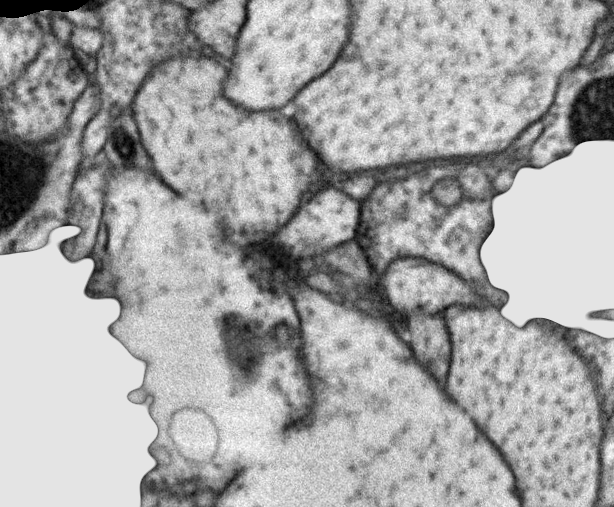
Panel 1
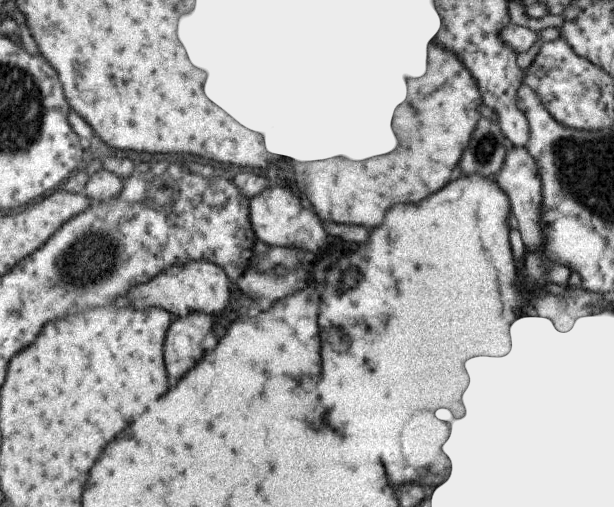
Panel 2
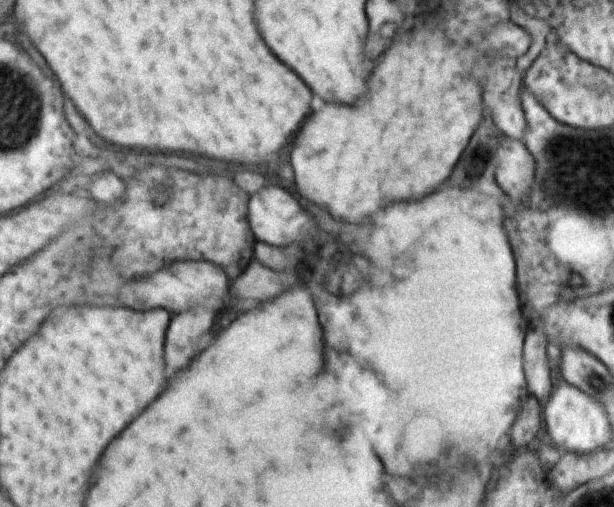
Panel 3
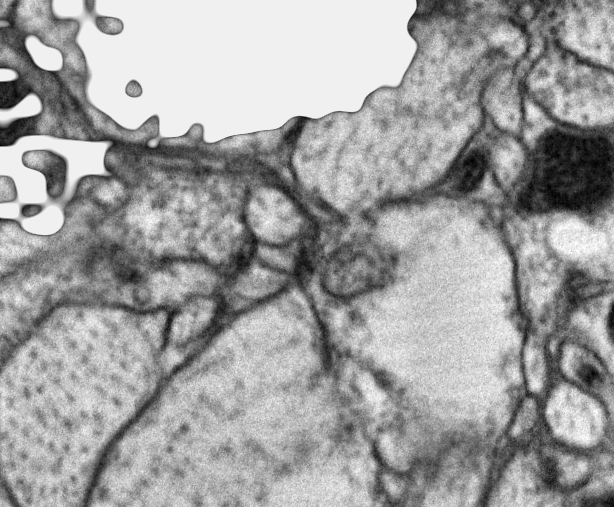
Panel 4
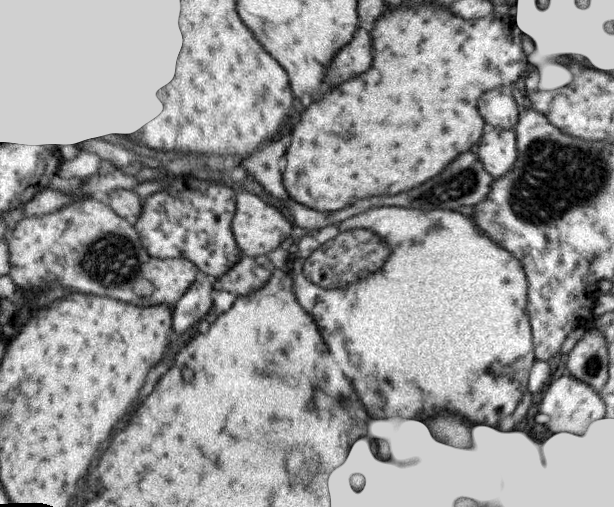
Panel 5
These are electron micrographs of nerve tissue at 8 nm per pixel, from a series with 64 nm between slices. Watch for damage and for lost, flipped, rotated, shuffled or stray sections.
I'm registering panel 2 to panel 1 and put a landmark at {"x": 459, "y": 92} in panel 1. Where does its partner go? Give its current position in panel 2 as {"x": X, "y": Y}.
{"x": 157, "y": 87}

